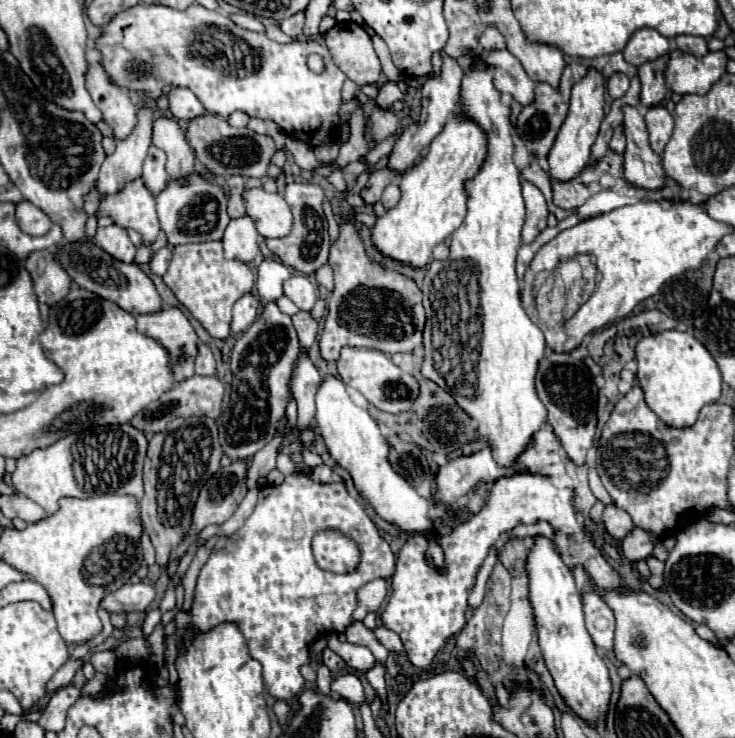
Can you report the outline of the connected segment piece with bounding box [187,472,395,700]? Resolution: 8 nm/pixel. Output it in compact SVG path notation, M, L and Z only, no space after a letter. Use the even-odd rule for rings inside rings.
M293 472L279 486L263 484L259 488L259 500L253 514L245 520L233 536L227 538L227 546L213 552L203 564L191 610L191 626L187 638L199 632L209 632L223 622L235 622L247 642L249 656L263 668L263 682L267 692L277 700L293 700L305 686L301 666L309 664L309 648L313 640L329 632L345 632L353 624L353 610L357 590L375 578L391 578L395 572L395 554L391 558L391 546L381 538L377 526L367 516L365 508L349 496L343 484L319 484L305 472ZM323 528L337 528L345 536L351 536L361 546L361 562L353 574L335 574L321 570L311 554L311 538Z

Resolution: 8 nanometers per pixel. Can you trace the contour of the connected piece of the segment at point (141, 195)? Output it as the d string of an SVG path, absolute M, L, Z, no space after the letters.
M141 178L129 182L119 194L103 198L99 216L111 216L117 226L133 228L145 238L145 246L151 246L159 234L155 198L147 192Z

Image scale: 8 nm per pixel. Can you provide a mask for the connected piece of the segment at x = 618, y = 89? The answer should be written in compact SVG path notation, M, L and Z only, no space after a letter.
M615 72L609 76L609 82L607 82L607 90L613 98L623 98L625 92L629 90L629 78L621 72Z

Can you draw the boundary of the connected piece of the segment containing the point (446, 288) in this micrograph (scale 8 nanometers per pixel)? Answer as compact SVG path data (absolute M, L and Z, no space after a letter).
M471 60L465 68L461 86L463 114L479 122L489 136L489 154L481 172L467 182L467 216L463 224L451 234L449 258L431 262L423 280L423 306L427 324L423 332L425 362L423 376L447 390L455 402L479 424L479 434L487 436L495 460L501 466L513 462L531 442L531 436L547 424L547 410L535 394L535 370L545 352L545 336L537 324L531 322L521 304L521 288L515 274L515 258L521 248L521 228L525 220L525 206L521 196L519 170L513 164L513 138L509 108L501 104L499 92L493 86L491 70L481 60Z

